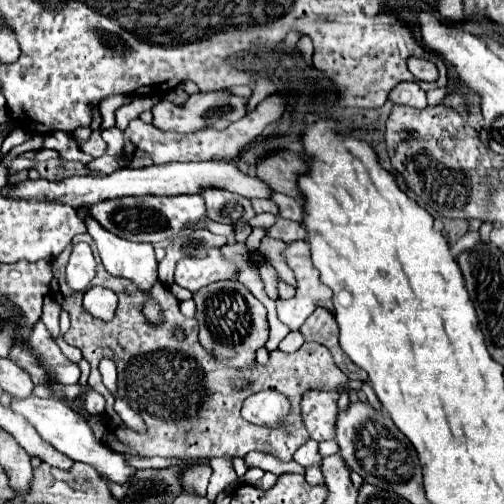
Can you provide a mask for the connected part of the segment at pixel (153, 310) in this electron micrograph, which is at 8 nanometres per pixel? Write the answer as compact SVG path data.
M147 300L147 302L143 304L143 314L145 314L147 322L151 322L151 324L159 324L159 322L163 320L163 316L161 316L161 306L159 306L155 300Z

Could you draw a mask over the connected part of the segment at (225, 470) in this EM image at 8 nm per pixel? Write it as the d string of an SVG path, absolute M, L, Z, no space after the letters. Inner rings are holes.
M225 456L225 458L211 458L209 460L211 468L213 468L213 476L209 480L209 488L207 488L207 498L211 502L215 502L215 496L219 492L223 492L231 482L237 482L237 474L233 470L233 458Z

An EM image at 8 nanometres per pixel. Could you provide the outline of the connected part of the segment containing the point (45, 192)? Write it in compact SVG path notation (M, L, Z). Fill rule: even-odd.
M173 162L173 164L161 164L161 166L149 166L141 170L133 168L121 168L115 170L109 176L71 176L65 180L29 180L21 182L13 190L1 190L7 196L23 198L23 200L55 200L61 204L69 204L73 208L77 206L89 206L97 204L101 200L109 198L121 198L121 196L177 196L177 194L201 194L203 188L217 186L221 190L229 190L235 194L241 194L245 198L271 198L273 190L265 186L265 182L257 176L245 174L239 170L235 162Z

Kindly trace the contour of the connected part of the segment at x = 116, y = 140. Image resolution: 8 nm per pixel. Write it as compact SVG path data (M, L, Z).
M117 128L103 130L103 140L107 140L107 154L117 156L123 150L123 132Z

